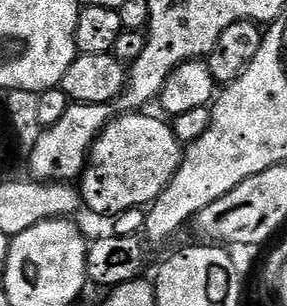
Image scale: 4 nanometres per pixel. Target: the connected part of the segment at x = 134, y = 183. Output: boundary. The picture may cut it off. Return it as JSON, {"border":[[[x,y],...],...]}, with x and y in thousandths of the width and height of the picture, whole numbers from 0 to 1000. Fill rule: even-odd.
{"border":[[[429,366],[387,389],[387,402],[317,474],[303,546],[268,595],[293,676],[307,673],[331,699],[397,706],[439,686],[509,680],[547,654],[547,641],[561,641],[561,627],[589,601],[589,588],[603,588],[638,533],[641,480],[617,458],[606,422],[585,402],[578,412],[564,382],[554,386],[523,386],[512,366]]]}

